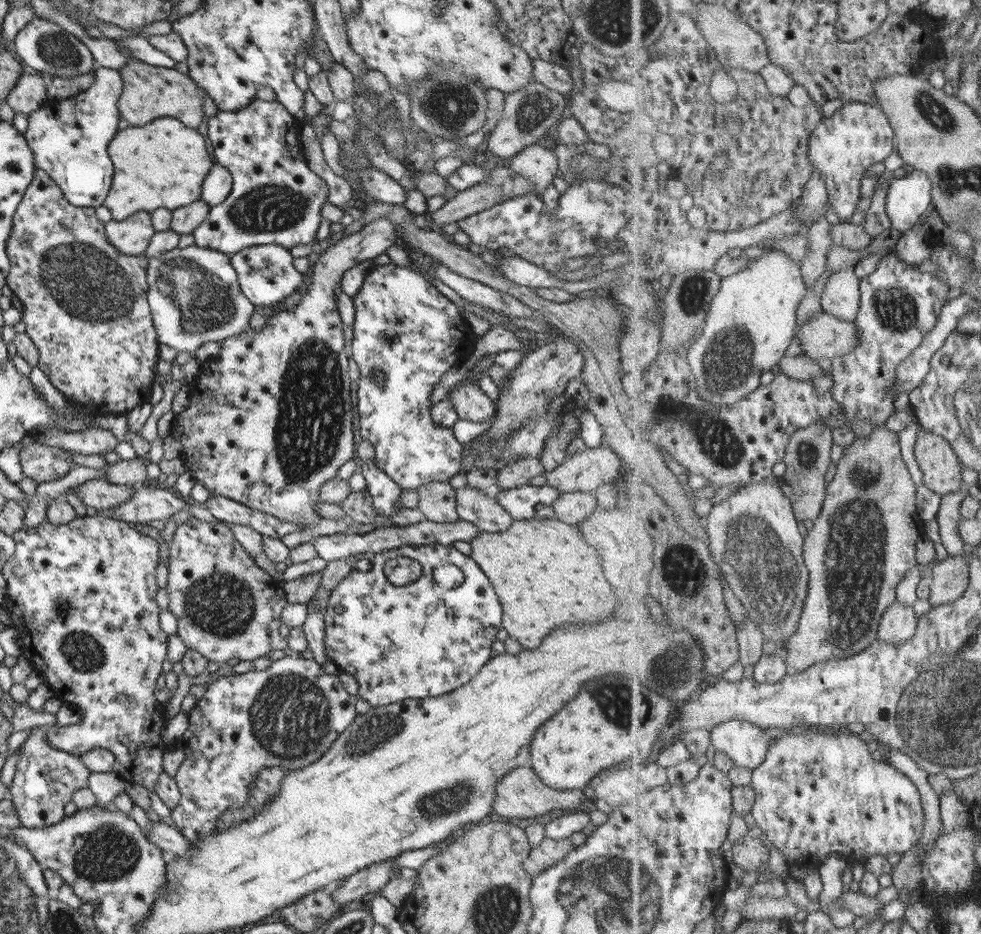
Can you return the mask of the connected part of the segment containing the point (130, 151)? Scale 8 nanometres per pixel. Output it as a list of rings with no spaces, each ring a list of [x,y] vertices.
[[[170,117],[151,120],[144,126],[120,127],[106,151],[112,162],[112,184],[103,206],[117,221],[137,211],[150,213],[161,207],[172,211],[195,202],[212,163],[203,136]]]

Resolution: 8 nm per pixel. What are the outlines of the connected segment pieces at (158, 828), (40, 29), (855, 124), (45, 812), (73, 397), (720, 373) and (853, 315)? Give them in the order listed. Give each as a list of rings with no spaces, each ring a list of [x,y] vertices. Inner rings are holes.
[[[152,822],[152,826],[142,830],[142,833],[162,852],[168,852],[171,856],[190,854],[190,842],[175,827],[161,822]]]
[[[33,16],[25,26],[17,32],[13,44],[15,53],[21,59],[24,69],[36,73],[48,73],[61,78],[73,78],[79,74],[91,74],[94,70],[94,58],[89,49],[71,33],[61,29],[55,23]]]
[[[857,101],[845,103],[831,117],[824,118],[822,124],[813,132],[810,144],[810,161],[815,166],[815,169],[821,173],[827,185],[827,193],[829,193],[830,197],[829,202],[833,205],[833,210],[841,221],[844,222],[855,214],[860,200],[859,196],[861,196],[859,190],[861,190],[863,175],[877,162],[885,162],[885,158],[894,152],[895,140],[896,135],[894,134],[893,126],[885,110],[880,106],[863,104],[863,102]]]
[[[44,728],[33,731],[19,747],[16,769],[12,774],[8,798],[13,802],[17,820],[25,828],[43,828],[61,821],[65,816],[63,806],[71,801],[71,793],[87,787],[90,770],[76,755],[61,753],[48,745]]]
[[[39,169],[34,171],[30,184],[16,206],[5,250],[10,262],[9,272],[6,274],[6,284],[22,304],[21,321],[25,324],[24,334],[35,345],[38,352],[37,368],[45,374],[51,386],[61,392],[66,400],[89,410],[92,416],[125,414],[134,406],[147,403],[149,391],[154,382],[159,344],[155,329],[153,329],[148,302],[146,301],[145,269],[148,261],[146,256],[144,254],[139,256],[123,255],[114,246],[111,246],[104,233],[104,222],[95,217],[94,209],[68,204],[61,190],[45,172]]]
[[[772,249],[750,260],[742,271],[723,278],[720,291],[712,298],[706,312],[703,334],[687,350],[686,360],[694,370],[698,395],[700,392],[703,400],[713,401],[719,406],[734,405],[760,388],[759,380],[763,372],[780,365],[795,338],[795,330],[798,330],[797,310],[805,298],[806,287],[802,263],[794,263],[787,252]]]
[[[853,266],[845,267],[840,271],[831,273],[821,294],[821,306],[827,313],[831,313],[841,319],[855,321],[862,305],[862,292],[860,278],[855,275]]]

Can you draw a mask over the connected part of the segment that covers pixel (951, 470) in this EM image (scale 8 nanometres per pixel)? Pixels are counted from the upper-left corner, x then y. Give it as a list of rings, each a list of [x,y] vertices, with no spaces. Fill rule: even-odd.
[[[921,428],[917,433],[914,456],[923,474],[923,484],[930,490],[939,495],[962,490],[965,466],[946,437]]]

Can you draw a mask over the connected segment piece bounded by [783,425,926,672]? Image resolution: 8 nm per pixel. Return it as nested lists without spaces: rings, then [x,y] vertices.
[[[876,425],[871,434],[842,448],[835,466],[835,474],[825,486],[823,508],[803,540],[803,562],[811,568],[811,584],[797,632],[788,638],[783,652],[786,663],[799,672],[832,657],[855,656],[878,639],[884,612],[899,600],[899,584],[907,580],[910,568],[919,566],[917,542],[925,536],[923,516],[919,516],[919,504],[915,504],[919,484],[901,458],[897,432]]]

